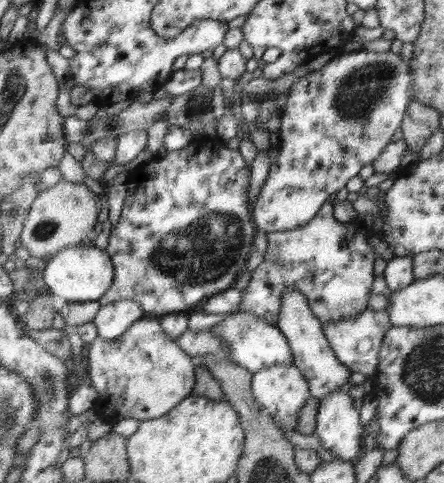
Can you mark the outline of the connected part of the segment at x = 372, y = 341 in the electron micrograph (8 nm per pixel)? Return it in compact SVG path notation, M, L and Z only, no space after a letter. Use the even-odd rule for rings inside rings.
M366 308L360 312L355 318L345 318L343 320L332 320L323 324L324 335L330 344L331 350L335 353L337 360L350 367L354 372L360 372L367 377L373 376L378 370L378 359L380 354L380 346L385 333L392 327L391 317L388 310L376 311ZM361 342L367 342L369 352L361 354L357 348Z

